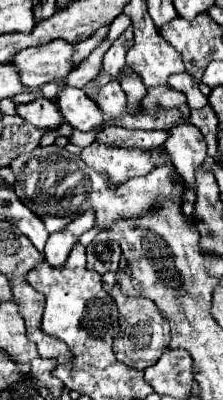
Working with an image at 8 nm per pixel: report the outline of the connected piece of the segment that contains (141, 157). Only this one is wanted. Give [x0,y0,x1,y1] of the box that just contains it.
[80,142,152,186]

